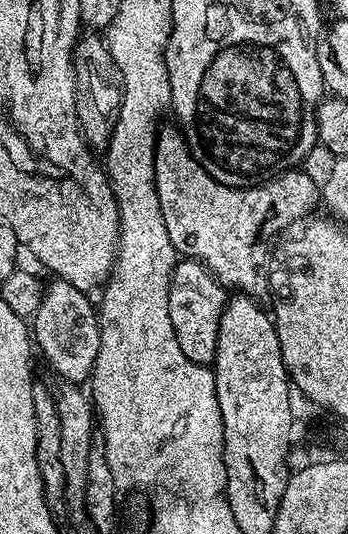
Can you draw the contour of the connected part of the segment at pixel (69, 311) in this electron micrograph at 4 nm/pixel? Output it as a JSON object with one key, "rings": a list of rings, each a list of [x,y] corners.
{"rings":[[[51,280],[45,286],[40,307],[32,318],[32,341],[42,352],[44,360],[51,369],[66,383],[89,382],[100,351],[100,327],[96,305],[89,301],[83,290],[72,287],[72,283]]]}

